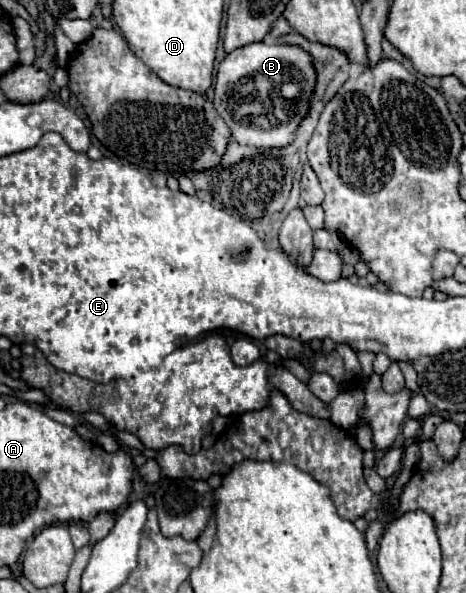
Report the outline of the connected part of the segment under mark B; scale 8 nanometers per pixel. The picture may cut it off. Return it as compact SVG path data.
M255 42L237 48L223 58L213 86L213 104L229 126L231 136L241 146L265 150L285 148L295 140L295 132L311 108L315 82L315 66L307 50L291 44L267 46L265 42Z

